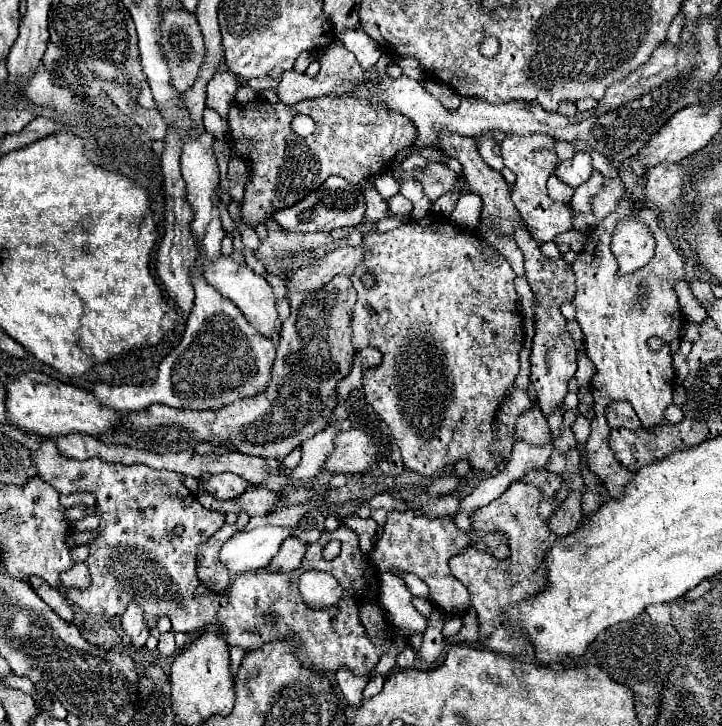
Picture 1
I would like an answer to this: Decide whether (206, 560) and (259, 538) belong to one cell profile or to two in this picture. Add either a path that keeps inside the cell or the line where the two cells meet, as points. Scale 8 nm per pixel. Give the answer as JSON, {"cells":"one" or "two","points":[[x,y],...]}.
{"cells":"two","points":[[232,576],[218,561],[218,555],[221,551],[221,546],[238,531]]}

